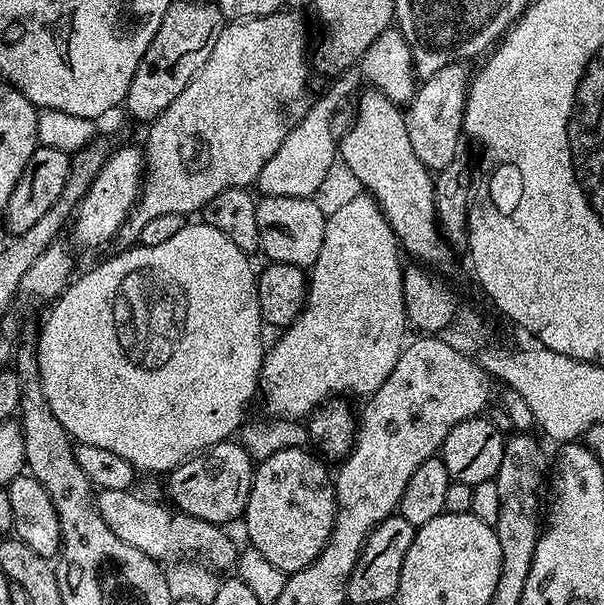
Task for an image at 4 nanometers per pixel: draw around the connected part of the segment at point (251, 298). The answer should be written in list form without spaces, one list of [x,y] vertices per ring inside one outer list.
[[[206,223],[198,224],[184,224],[183,229],[177,231],[177,235],[172,235],[170,239],[165,239],[165,243],[136,244],[134,247],[124,248],[127,249],[124,253],[101,262],[96,269],[83,274],[80,272],[50,306],[51,314],[44,319],[43,330],[39,333],[35,355],[40,367],[41,387],[49,403],[49,411],[57,415],[57,423],[65,427],[72,442],[105,447],[105,451],[113,451],[113,455],[121,455],[121,459],[129,459],[129,463],[137,471],[170,474],[172,469],[202,453],[204,449],[234,438],[248,416],[246,413],[251,400],[254,397],[256,400],[257,397],[259,372],[263,370],[265,356],[265,344],[263,345],[265,325],[259,315],[257,273],[254,268],[251,270],[252,258],[241,252],[237,243],[233,243],[233,239],[217,231],[217,227]]]

